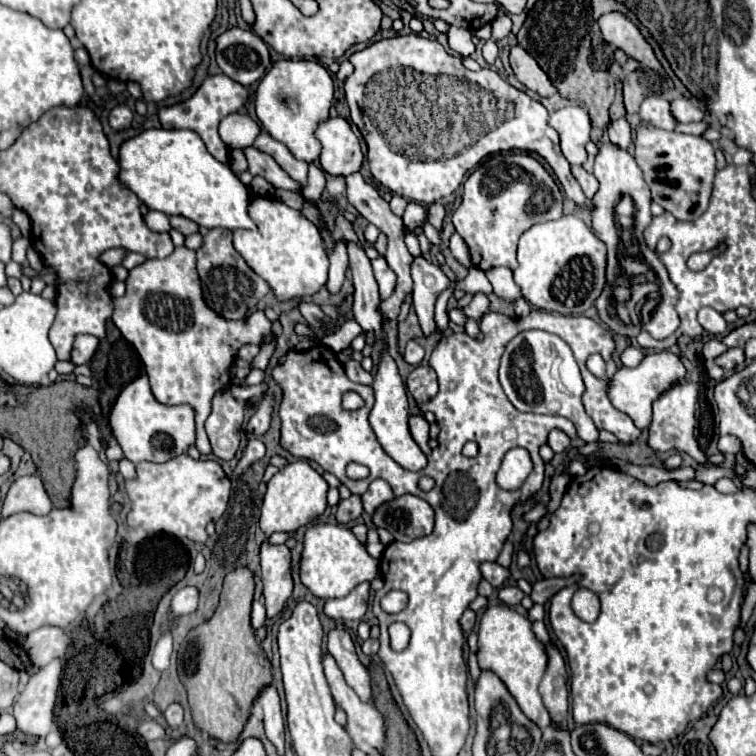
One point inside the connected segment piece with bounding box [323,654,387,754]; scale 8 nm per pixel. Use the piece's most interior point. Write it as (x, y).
(365, 724)

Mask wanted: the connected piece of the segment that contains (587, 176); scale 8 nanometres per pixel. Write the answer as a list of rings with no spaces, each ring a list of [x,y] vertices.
[[[571,166],[571,170],[573,170],[573,176],[577,178],[577,182],[581,184],[585,196],[587,196],[587,198],[593,198],[595,192],[597,192],[597,188],[599,188],[597,178],[595,178],[591,172],[587,172],[583,166]]]

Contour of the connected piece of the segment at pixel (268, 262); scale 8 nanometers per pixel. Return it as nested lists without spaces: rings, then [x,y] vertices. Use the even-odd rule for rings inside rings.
[[[257,196],[249,204],[249,216],[257,224],[257,232],[235,230],[233,246],[243,256],[243,260],[259,274],[273,290],[275,298],[281,302],[313,296],[321,286],[327,284],[329,258],[321,244],[321,234],[315,224],[309,224],[299,210],[271,198]]]

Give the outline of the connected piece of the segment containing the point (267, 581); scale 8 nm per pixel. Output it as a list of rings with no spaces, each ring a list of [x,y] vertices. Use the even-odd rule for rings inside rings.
[[[285,544],[261,546],[261,582],[263,582],[267,618],[275,618],[283,612],[293,592],[291,554]]]

